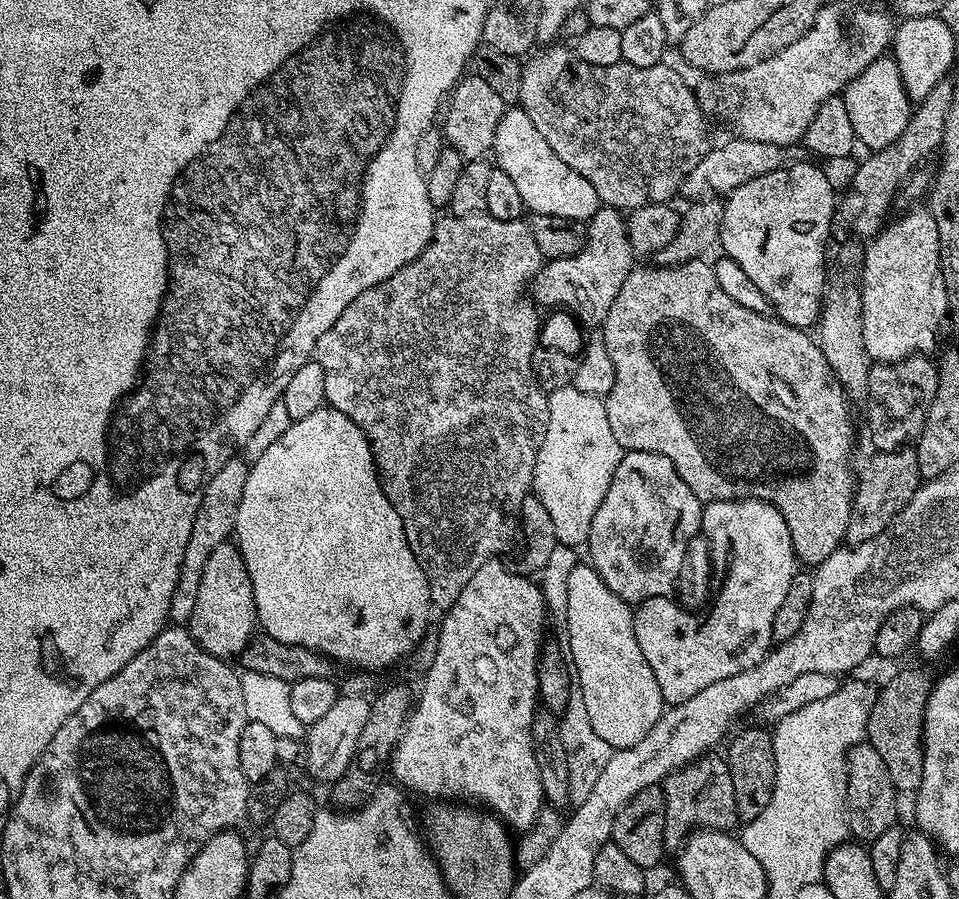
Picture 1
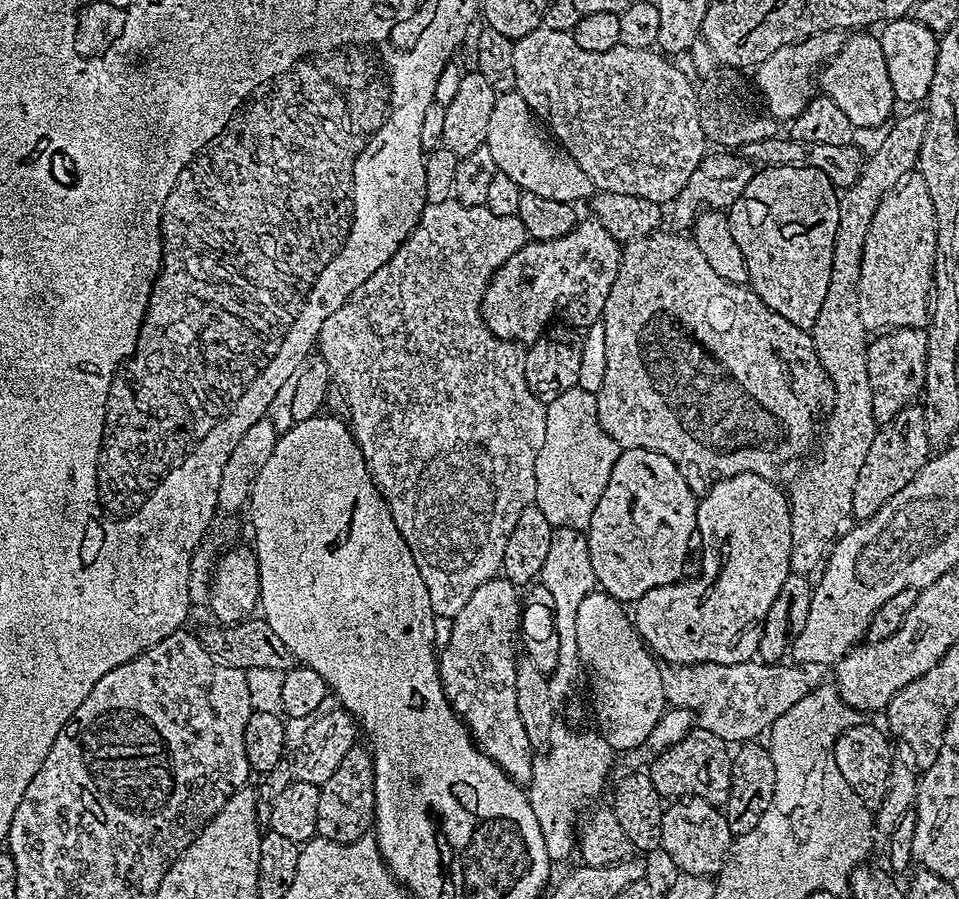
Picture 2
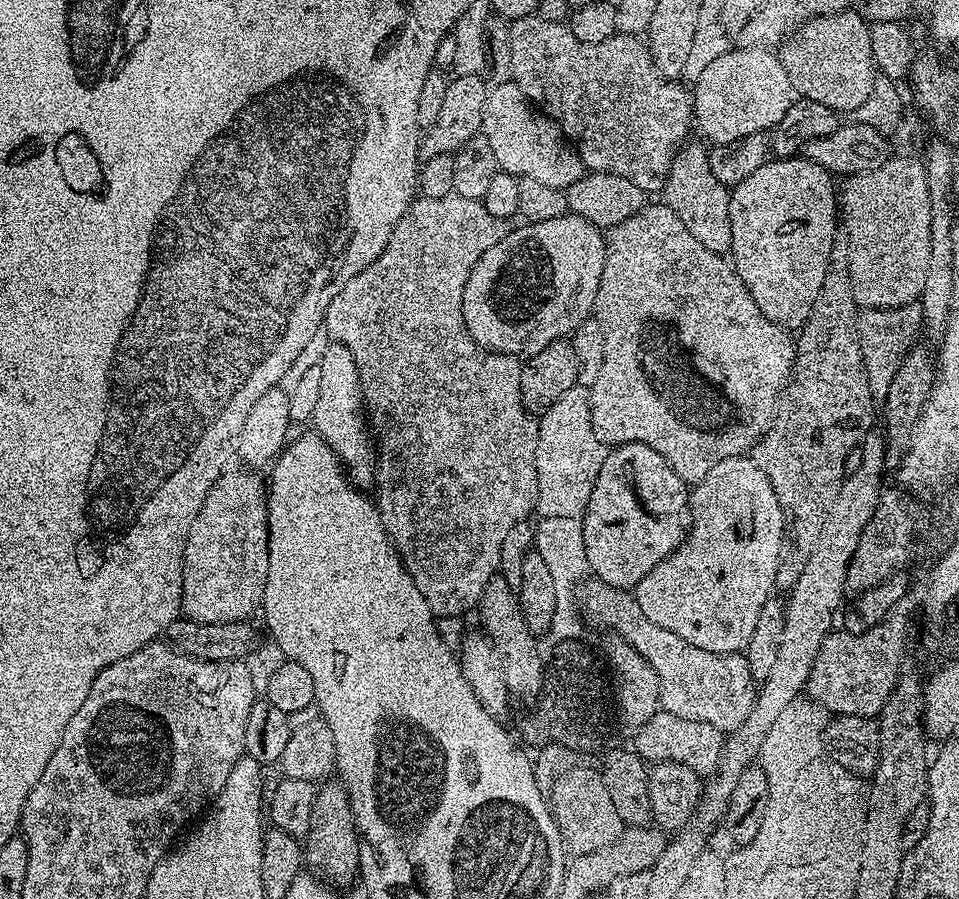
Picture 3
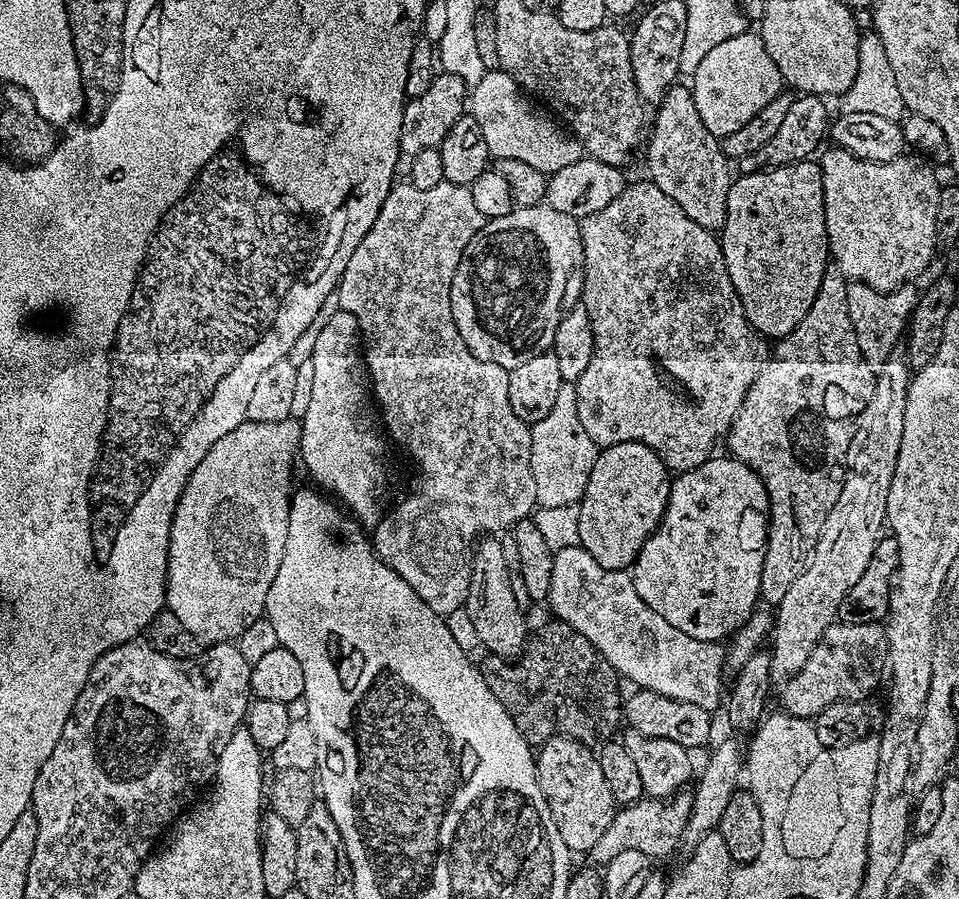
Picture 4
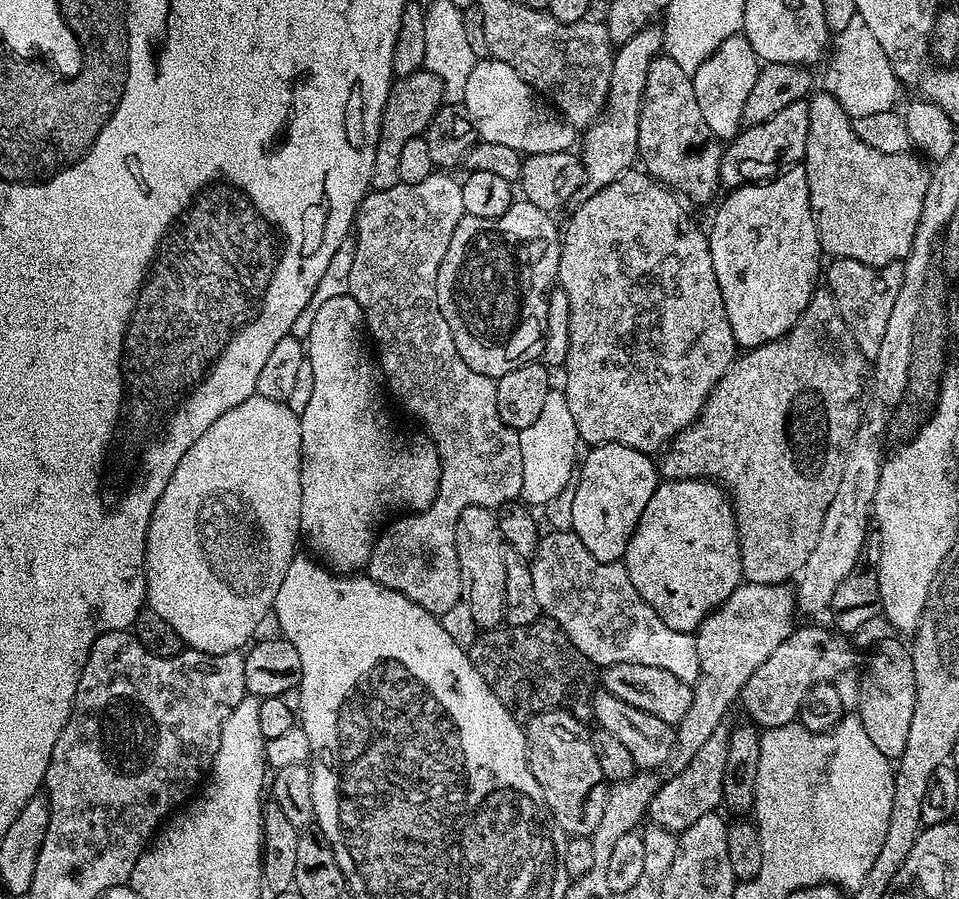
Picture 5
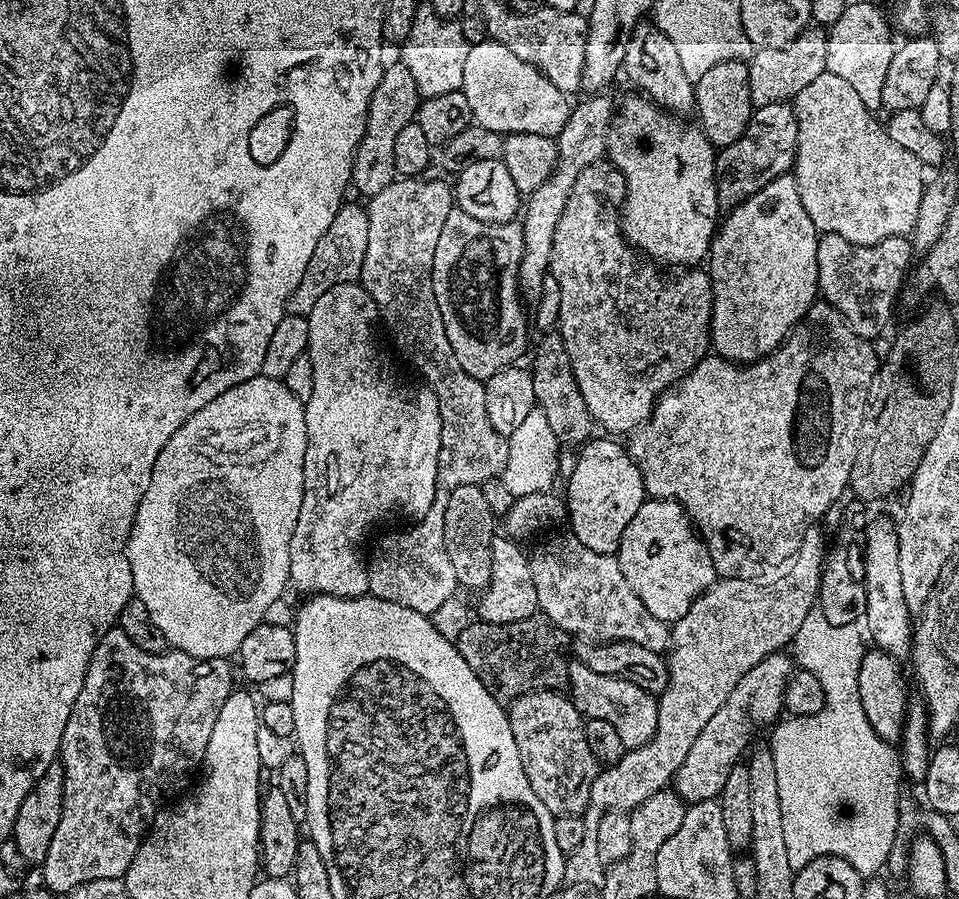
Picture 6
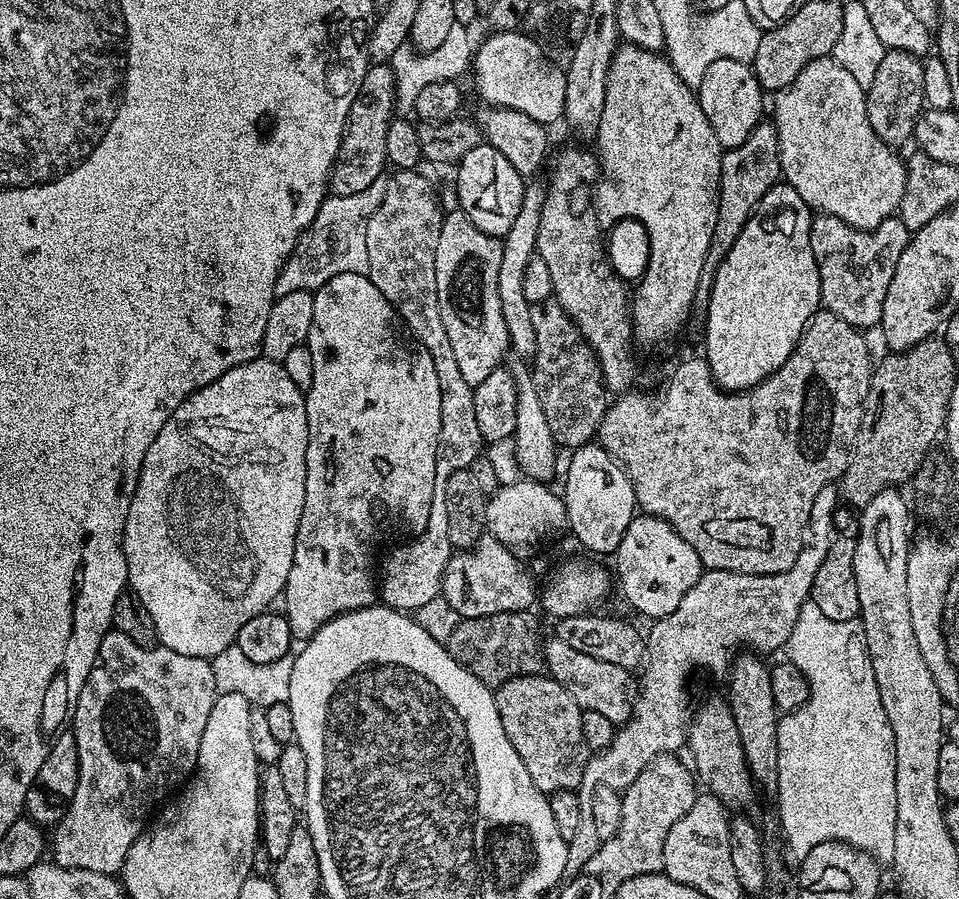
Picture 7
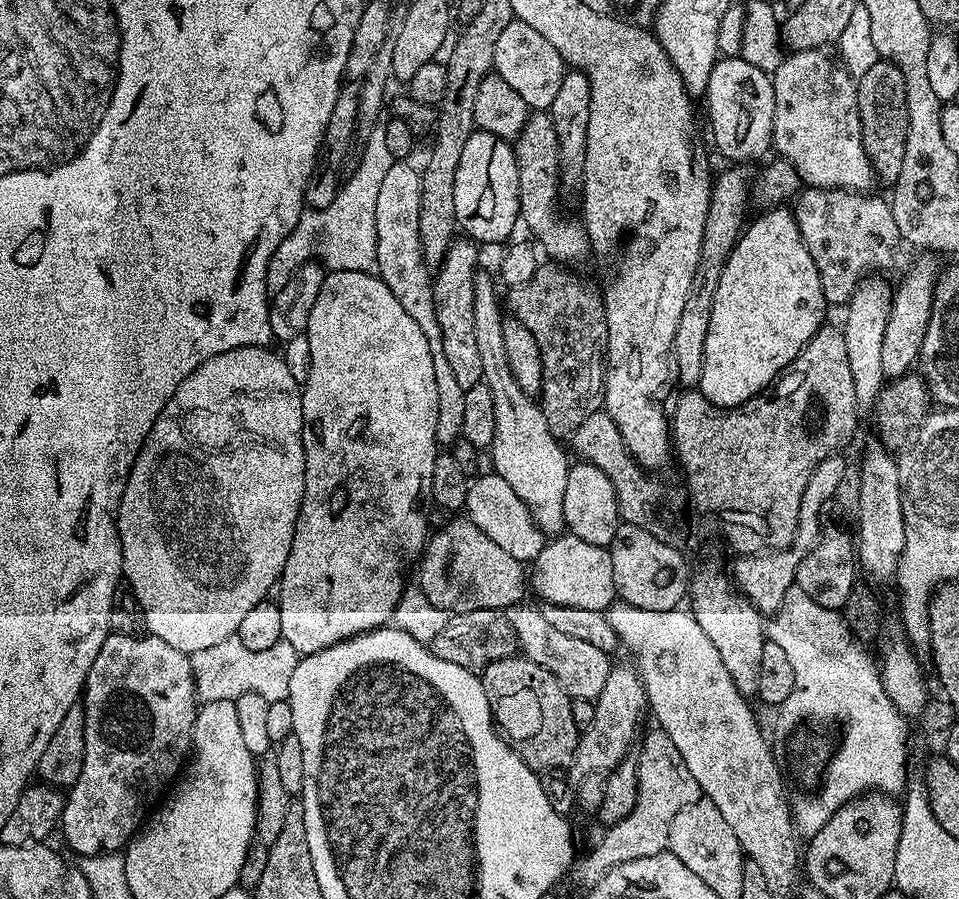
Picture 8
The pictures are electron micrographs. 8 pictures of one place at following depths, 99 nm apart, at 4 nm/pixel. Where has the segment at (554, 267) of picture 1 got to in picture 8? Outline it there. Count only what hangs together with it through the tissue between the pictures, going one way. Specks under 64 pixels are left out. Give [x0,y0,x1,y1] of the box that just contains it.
[432,239,484,390]

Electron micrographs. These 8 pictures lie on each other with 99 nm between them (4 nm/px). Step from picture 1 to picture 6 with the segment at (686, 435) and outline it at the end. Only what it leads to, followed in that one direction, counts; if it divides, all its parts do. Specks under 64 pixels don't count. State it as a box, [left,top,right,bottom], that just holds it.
[548,162,712,434]

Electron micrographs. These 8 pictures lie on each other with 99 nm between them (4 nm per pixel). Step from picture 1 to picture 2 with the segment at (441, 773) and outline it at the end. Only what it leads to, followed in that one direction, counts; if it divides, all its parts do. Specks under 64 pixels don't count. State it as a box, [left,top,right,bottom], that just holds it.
[438,579,534,785]

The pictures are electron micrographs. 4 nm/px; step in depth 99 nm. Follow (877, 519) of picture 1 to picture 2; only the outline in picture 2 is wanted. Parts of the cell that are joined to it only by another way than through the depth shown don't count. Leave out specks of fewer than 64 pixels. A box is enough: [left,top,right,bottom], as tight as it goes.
[851,402,930,522]

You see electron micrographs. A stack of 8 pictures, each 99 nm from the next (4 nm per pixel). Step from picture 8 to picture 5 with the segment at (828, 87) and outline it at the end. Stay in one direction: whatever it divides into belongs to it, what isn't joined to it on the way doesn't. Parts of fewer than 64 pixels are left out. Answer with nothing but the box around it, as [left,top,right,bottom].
[802,90,930,269]

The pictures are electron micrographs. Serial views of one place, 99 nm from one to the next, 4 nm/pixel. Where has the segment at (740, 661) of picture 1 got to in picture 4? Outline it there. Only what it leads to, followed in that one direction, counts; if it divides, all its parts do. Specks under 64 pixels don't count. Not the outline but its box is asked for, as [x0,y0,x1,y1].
[630,455,768,642]

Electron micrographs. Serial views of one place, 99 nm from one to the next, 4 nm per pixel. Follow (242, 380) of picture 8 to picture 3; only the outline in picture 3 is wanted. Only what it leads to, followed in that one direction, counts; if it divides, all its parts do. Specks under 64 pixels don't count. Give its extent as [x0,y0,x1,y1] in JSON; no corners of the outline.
[182,470,268,622]

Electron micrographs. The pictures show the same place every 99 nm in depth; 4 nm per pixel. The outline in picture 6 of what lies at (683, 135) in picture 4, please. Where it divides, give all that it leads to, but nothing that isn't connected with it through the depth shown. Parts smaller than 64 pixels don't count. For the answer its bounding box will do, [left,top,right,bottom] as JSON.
[623,22,696,114]

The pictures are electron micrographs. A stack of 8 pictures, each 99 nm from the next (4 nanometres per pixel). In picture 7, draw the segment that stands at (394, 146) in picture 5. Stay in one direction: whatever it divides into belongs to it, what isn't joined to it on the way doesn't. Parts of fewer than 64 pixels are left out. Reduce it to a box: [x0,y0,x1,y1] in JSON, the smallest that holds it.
[328,63,397,195]

